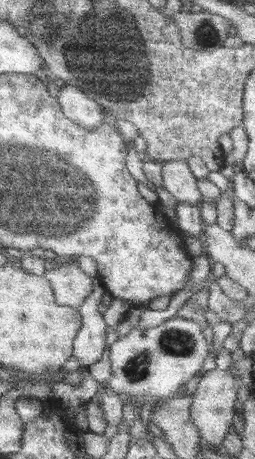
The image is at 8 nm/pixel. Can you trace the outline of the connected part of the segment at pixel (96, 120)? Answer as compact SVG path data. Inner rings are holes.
M66 85L62 93L59 93L58 100L62 104L64 113L80 125L93 130L104 123L104 113L107 111L78 87Z

